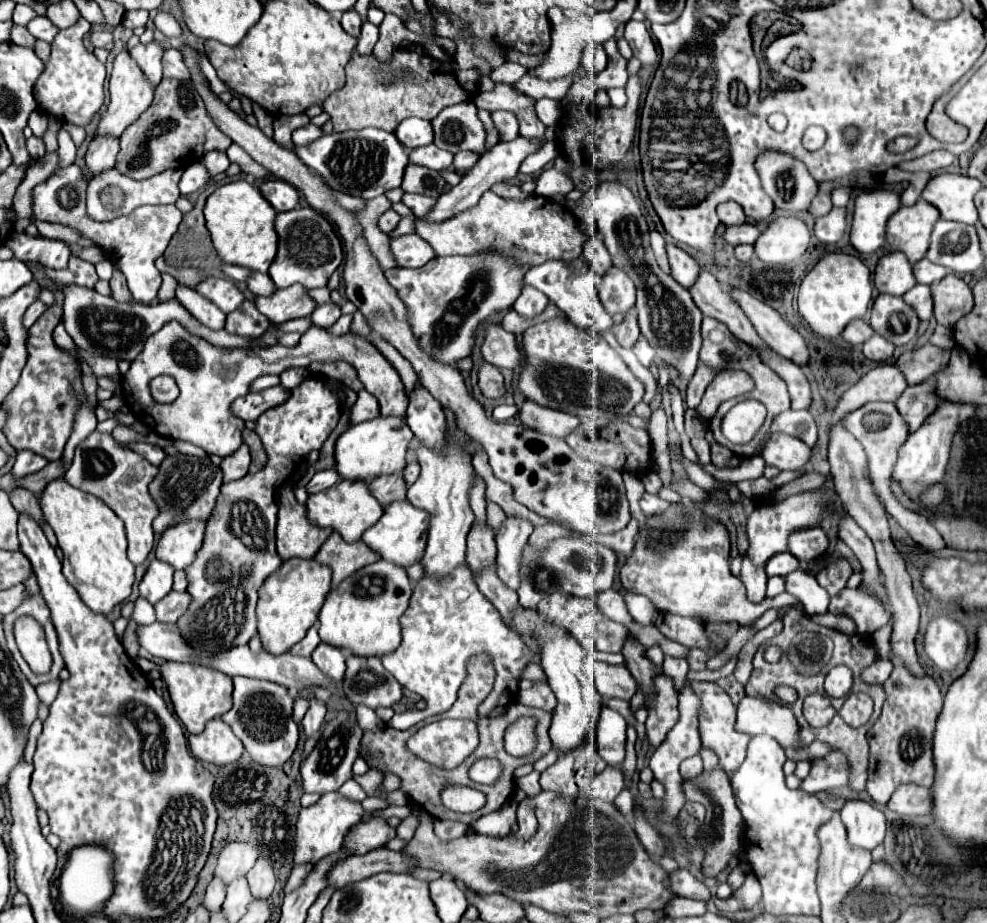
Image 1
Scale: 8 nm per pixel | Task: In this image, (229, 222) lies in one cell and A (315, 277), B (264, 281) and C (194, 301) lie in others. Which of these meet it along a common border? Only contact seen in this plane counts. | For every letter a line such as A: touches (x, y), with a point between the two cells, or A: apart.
A: touches (277, 242)
B: touches (259, 271)
C: apart

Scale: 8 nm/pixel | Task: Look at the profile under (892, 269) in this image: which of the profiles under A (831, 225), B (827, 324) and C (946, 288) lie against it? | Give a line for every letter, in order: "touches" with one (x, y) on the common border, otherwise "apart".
A: apart
B: touches (872, 278)
C: apart

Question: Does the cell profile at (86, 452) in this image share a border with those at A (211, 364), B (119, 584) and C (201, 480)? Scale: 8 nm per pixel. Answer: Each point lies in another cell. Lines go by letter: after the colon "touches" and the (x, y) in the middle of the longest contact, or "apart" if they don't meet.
A: apart
B: touches (110, 509)
C: touches (152, 500)

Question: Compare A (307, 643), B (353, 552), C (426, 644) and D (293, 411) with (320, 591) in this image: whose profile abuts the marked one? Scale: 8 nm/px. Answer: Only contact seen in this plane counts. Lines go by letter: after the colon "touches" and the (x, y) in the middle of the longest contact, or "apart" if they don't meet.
A: touches (305, 634)
B: touches (326, 565)
C: apart
D: touches (258, 596)

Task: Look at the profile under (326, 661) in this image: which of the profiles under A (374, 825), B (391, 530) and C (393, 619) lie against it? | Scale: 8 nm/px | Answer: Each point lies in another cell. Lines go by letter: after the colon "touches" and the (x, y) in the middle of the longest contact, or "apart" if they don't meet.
A: apart
B: apart
C: touches (334, 645)

